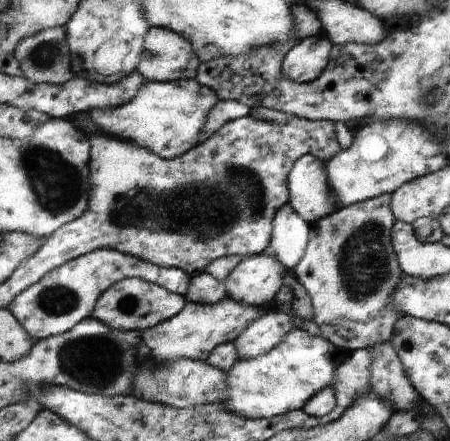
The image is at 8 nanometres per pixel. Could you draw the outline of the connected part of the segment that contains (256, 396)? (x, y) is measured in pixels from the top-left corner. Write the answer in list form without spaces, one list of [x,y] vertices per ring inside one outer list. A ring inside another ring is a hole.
[[[295,326],[285,341],[268,353],[254,359],[236,360],[227,371],[229,400],[224,407],[246,419],[270,419],[301,410],[314,395],[326,387],[334,387],[336,369],[349,355],[348,350],[339,349],[330,340],[320,335],[314,337]]]

